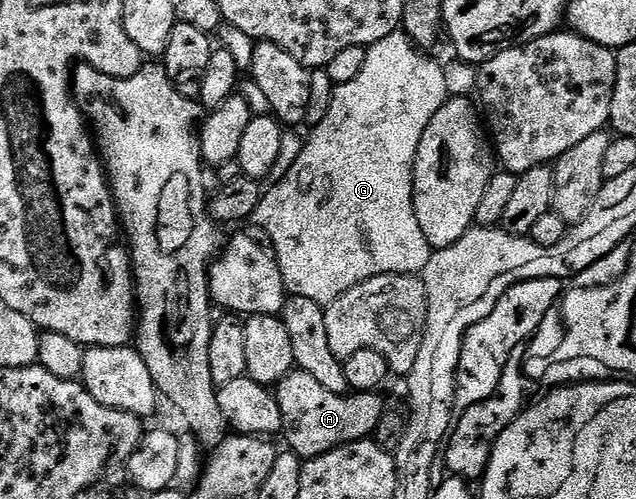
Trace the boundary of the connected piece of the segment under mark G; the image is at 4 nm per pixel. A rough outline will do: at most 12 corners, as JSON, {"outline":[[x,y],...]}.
{"outline":[[401,32],[368,47],[253,221],[324,308],[421,275],[414,161],[451,97]]}

